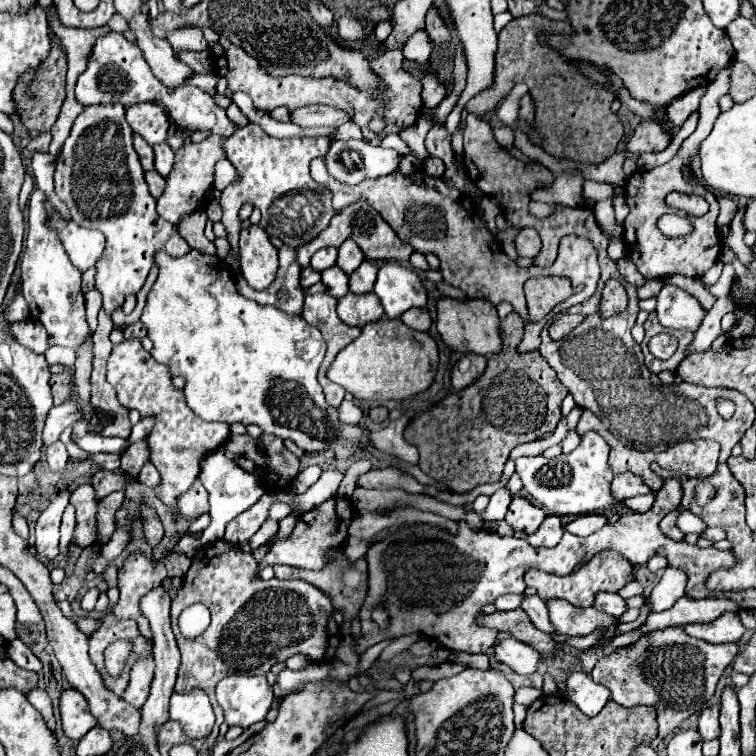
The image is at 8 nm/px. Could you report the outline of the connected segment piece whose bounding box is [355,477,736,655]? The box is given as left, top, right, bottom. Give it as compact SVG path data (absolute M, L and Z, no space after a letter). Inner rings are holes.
M671 477L657 493L657 501L651 511L625 513L617 523L607 523L601 531L589 537L577 537L565 531L563 539L555 547L531 547L527 539L499 537L497 533L491 533L487 529L473 531L465 521L459 523L457 535L447 535L445 531L429 525L411 525L409 531L405 527L391 529L385 539L373 543L366 553L369 589L359 612L361 637L355 639L355 653L363 655L369 647L383 639L397 639L401 635L411 635L417 631L439 641L441 647L451 651L485 653L499 633L497 629L487 629L477 623L477 617L479 613L483 613L483 607L487 603L493 603L501 595L524 593L527 587L524 575L529 569L569 575L603 549L619 551L633 565L647 563L653 555L665 555L671 567L687 571L689 597L705 599L709 595L717 595L713 591L707 591L705 579L719 568L733 567L735 557L728 550L728 565L725 565L725 553L715 547L699 549L697 545L665 537L659 531L659 515L667 515L669 511L677 509L679 503L681 481L677 477ZM709 564L715 564L715 568L709 568ZM383 595L389 597L391 613L391 623L385 631L381 631L377 623L371 621L371 611ZM403 607L411 607L411 611L403 611Z

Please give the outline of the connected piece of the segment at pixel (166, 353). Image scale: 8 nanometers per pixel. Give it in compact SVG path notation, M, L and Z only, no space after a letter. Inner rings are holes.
M157 251L155 263L159 265L159 277L149 293L141 323L147 327L147 337L153 341L153 359L167 365L171 375L183 375L187 379L183 391L193 413L205 421L259 425L263 433L291 439L307 453L333 449L339 459L349 459L353 453L365 455L363 445L371 445L369 431L359 425L341 425L337 409L327 405L317 381L317 371L325 357L325 341L319 329L277 307L263 307L241 297L235 289L229 265L217 255L189 251L187 255L173 259L167 253Z

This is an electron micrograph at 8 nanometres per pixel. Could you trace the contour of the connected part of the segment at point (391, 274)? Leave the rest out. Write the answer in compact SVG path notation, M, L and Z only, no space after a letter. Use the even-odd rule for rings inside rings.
M385 263L379 267L373 291L381 299L389 319L403 315L411 307L425 307L427 303L427 291L419 273L399 263Z

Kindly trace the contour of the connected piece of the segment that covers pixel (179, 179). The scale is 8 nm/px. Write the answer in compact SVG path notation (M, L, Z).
M211 135L201 143L183 145L175 153L175 165L173 165L171 173L167 175L167 187L165 187L163 195L157 199L157 213L165 221L169 221L173 227L177 227L185 215L205 207L207 205L207 193L213 187L213 169L221 157L225 157L225 153L221 149L221 137L219 135Z

